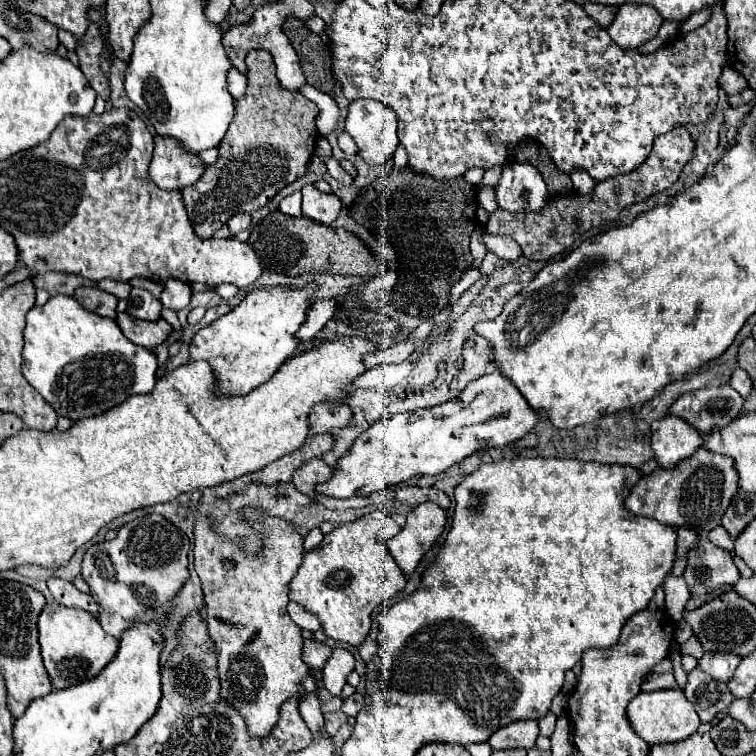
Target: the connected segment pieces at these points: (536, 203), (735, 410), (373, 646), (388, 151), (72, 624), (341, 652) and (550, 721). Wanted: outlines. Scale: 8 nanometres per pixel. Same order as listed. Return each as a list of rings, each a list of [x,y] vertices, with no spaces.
[[[506,164],[502,176],[494,186],[496,202],[502,210],[508,212],[540,212],[548,204],[548,190],[540,172],[532,164]]]
[[[710,386],[680,396],[670,414],[686,420],[700,434],[708,434],[714,426],[726,426],[742,412],[744,400],[732,386]]]
[[[366,638],[366,640],[358,646],[358,654],[364,658],[364,662],[370,662],[370,660],[376,656],[376,652],[378,652],[378,644],[376,644],[374,640],[370,640],[370,638]]]
[[[354,100],[348,108],[344,130],[352,136],[358,146],[358,156],[372,168],[382,166],[388,158],[394,156],[398,138],[396,138],[396,118],[394,112],[374,100]]]
[[[58,602],[46,604],[38,618],[38,630],[44,666],[54,682],[54,690],[92,680],[118,652],[118,638],[106,634],[100,622],[80,608],[66,608]]]
[[[344,648],[332,650],[332,656],[328,658],[326,666],[322,668],[324,688],[332,696],[338,696],[342,692],[342,686],[346,684],[346,676],[352,670],[354,670],[354,656],[348,650],[344,650]]]
[[[548,712],[548,714],[546,714],[546,718],[540,718],[540,720],[538,720],[538,724],[540,724],[540,734],[542,734],[542,736],[546,736],[546,738],[550,738],[550,736],[552,736],[552,732],[554,732],[556,716],[554,716],[552,712]]]

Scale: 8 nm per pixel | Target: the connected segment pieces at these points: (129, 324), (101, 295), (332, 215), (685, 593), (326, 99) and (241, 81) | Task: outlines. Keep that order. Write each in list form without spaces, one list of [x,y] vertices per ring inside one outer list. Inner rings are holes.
[[[126,312],[116,314],[116,324],[120,326],[120,330],[124,332],[128,340],[132,340],[134,344],[146,346],[146,348],[154,348],[156,344],[164,342],[168,334],[172,332],[172,326],[164,318],[156,322],[142,322],[138,318],[132,318]]]
[[[82,288],[82,290],[76,290],[74,292],[74,298],[90,312],[94,314],[100,314],[100,316],[108,316],[108,318],[114,318],[116,314],[116,304],[118,304],[118,298],[112,296],[112,294],[106,294],[102,290],[92,290],[92,288]]]
[[[306,184],[302,188],[302,214],[330,226],[342,208],[342,202],[336,194],[324,194],[316,190],[314,184]]]
[[[668,574],[664,578],[662,588],[666,592],[666,612],[668,612],[668,616],[674,622],[682,620],[682,614],[684,614],[682,610],[684,610],[688,598],[690,598],[690,590],[688,590],[684,578],[682,576],[674,576],[674,574]]]
[[[302,84],[302,86],[300,86],[300,94],[320,106],[320,114],[318,114],[318,118],[316,118],[316,128],[318,128],[318,132],[320,132],[322,136],[326,136],[328,132],[332,132],[332,130],[336,128],[336,122],[338,122],[338,116],[340,116],[334,98],[328,96],[326,92],[322,92],[322,90],[316,90],[316,88],[308,86],[308,84]]]
[[[234,66],[228,70],[228,92],[238,100],[246,92],[246,76],[238,72]]]

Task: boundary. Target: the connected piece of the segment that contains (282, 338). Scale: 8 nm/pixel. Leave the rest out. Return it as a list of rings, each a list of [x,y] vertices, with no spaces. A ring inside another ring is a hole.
[[[308,284],[300,290],[260,288],[250,292],[236,308],[194,334],[190,360],[206,360],[210,364],[214,376],[218,376],[216,384],[222,394],[246,396],[264,384],[298,348],[294,334],[306,320],[306,310],[312,306],[310,296],[316,288],[316,284]]]

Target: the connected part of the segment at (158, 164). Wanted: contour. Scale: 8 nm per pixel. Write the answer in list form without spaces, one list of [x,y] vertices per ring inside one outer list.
[[[154,136],[154,156],[148,166],[148,178],[162,190],[182,190],[192,186],[204,168],[196,154],[186,154],[172,138]]]

